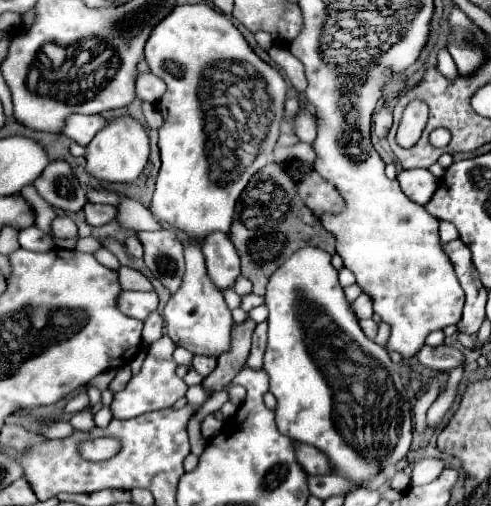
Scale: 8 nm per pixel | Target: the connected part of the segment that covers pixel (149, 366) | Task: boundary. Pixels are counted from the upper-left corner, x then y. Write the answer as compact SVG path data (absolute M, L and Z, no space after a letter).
M167 336L149 346L141 372L133 376L129 384L125 386L125 390L117 392L113 398L110 408L114 418L131 419L143 413L153 412L153 410L163 410L163 408L173 406L179 398L185 396L187 384L175 374L177 364L173 362L173 356L171 356L173 350L175 350L175 344Z

